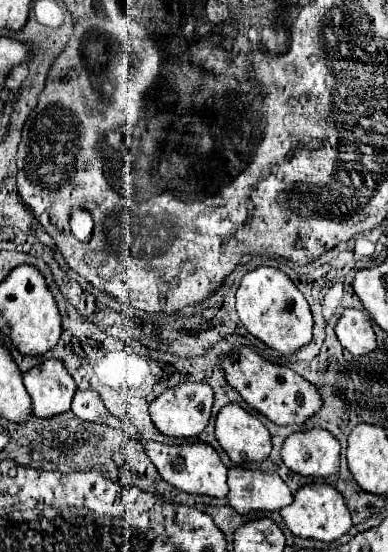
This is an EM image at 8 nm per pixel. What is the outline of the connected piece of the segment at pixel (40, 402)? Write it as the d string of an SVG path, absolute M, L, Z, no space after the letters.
M55 358L27 370L23 374L23 382L33 402L33 414L41 418L67 412L77 390L63 362Z

